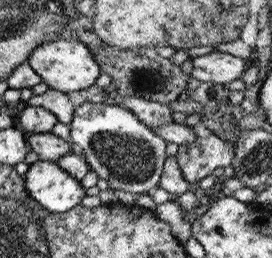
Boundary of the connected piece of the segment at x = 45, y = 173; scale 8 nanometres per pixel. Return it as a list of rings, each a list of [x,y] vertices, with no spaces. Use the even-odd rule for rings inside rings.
[[[35,161],[28,165],[24,173],[23,182],[25,192],[41,207],[43,210],[55,214],[63,214],[70,211],[81,203],[85,190],[79,180],[71,177],[66,171],[63,171],[55,162]]]

